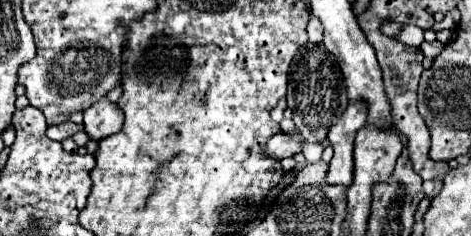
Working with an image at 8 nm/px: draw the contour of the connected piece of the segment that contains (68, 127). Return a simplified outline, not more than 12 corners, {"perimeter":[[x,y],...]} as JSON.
{"perimeter":[[71,121],[47,129],[47,137],[63,141],[83,131],[83,125]]}

